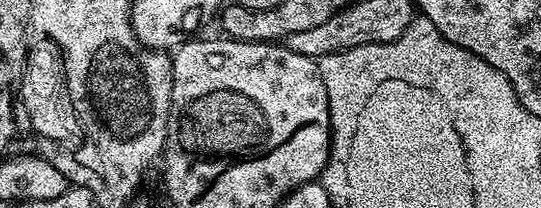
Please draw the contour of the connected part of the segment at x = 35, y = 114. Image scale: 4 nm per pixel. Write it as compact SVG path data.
M52 40L33 44L28 51L24 72L18 85L18 95L22 97L26 115L31 127L42 137L77 147L83 139L83 131L70 101L70 95L64 83L63 56Z

